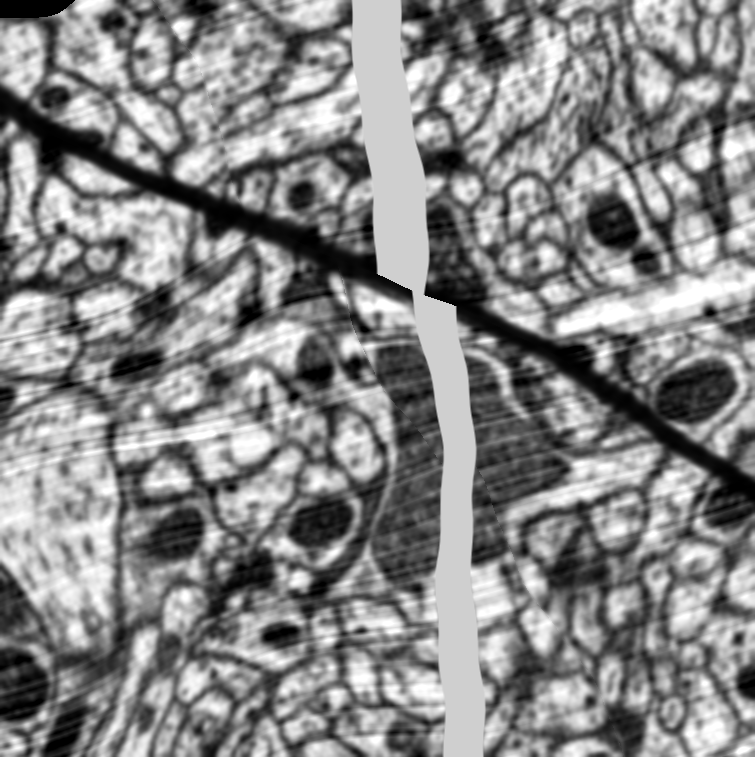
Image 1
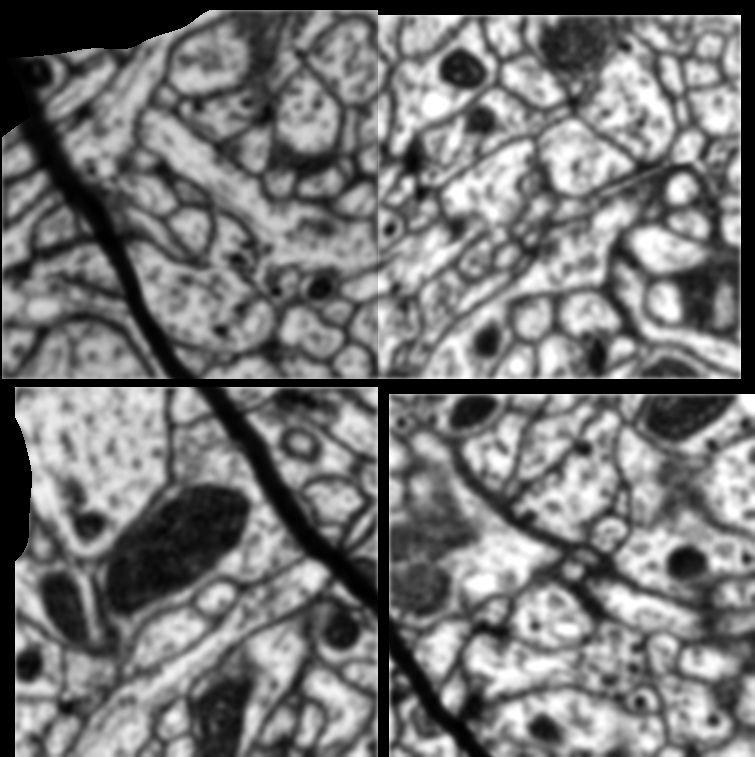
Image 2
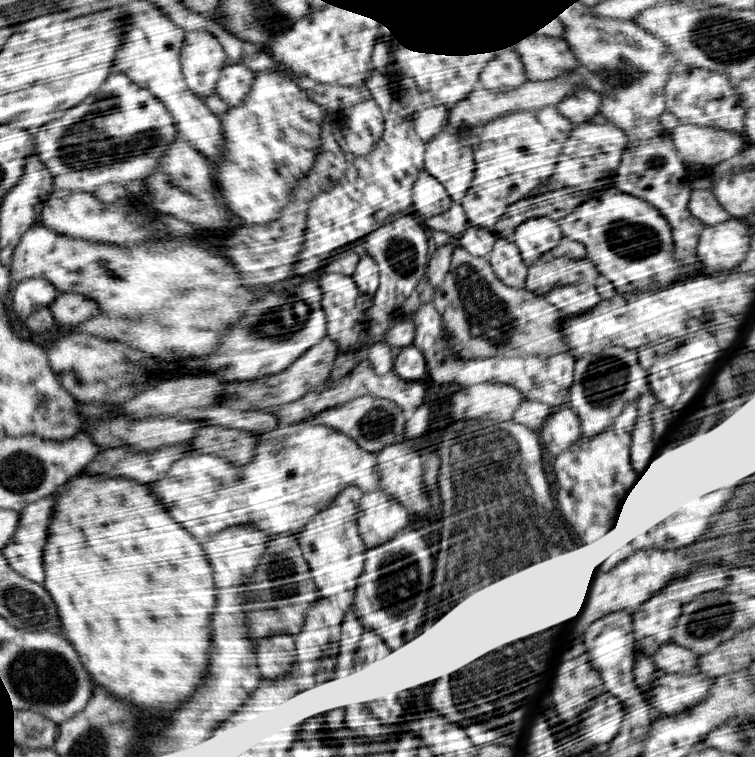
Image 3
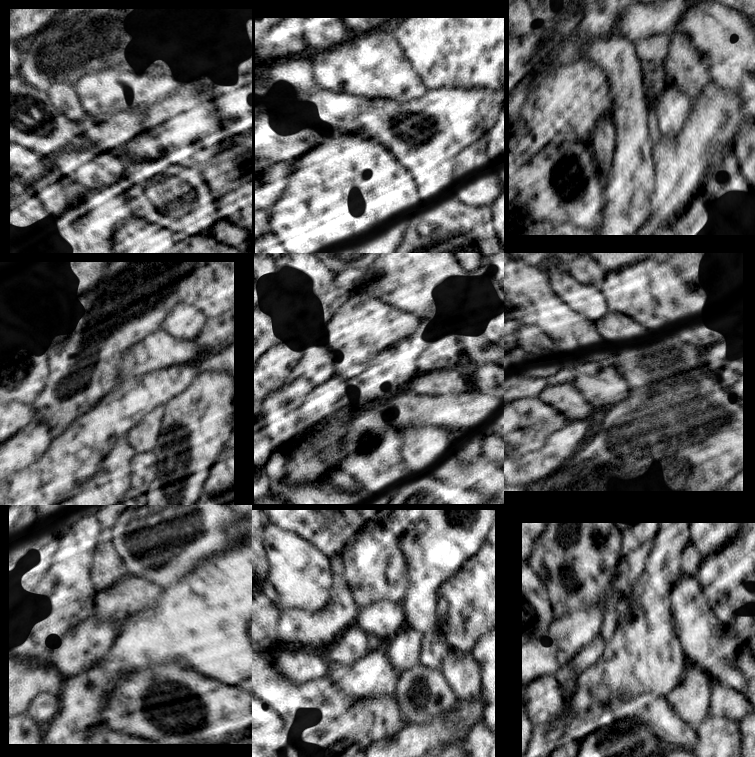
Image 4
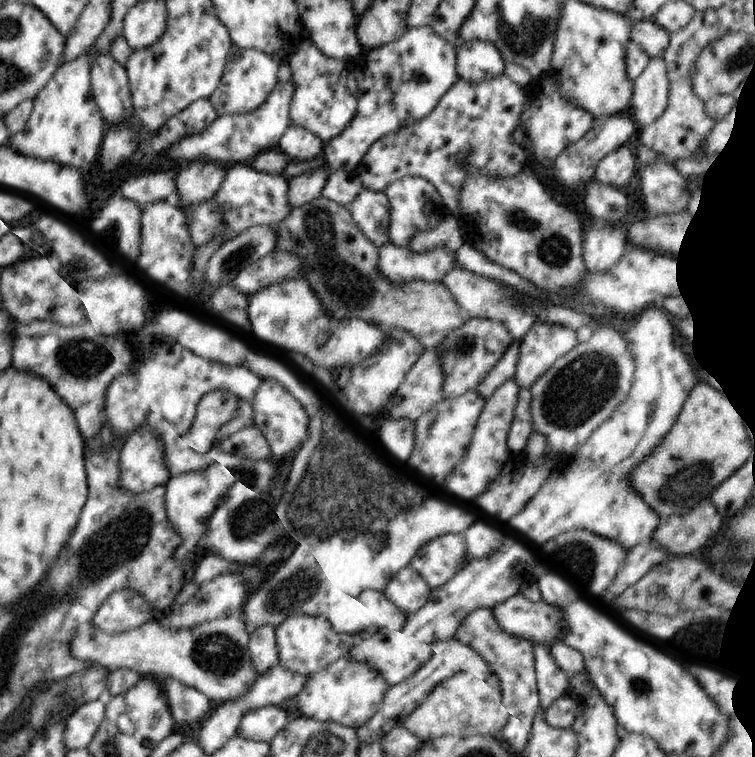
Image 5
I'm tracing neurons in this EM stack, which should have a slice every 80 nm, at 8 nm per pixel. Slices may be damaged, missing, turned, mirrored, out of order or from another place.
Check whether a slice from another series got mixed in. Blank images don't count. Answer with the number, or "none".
none

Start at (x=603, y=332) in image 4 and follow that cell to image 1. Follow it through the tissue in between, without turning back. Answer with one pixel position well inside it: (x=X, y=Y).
(x=381, y=315)

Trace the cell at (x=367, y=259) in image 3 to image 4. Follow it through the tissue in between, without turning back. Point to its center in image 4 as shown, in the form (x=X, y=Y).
(x=304, y=666)

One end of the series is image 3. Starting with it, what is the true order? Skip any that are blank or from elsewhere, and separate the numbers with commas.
3, 1, 5, 4, 2

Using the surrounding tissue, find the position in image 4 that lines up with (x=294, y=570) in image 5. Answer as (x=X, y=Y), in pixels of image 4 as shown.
(x=73, y=26)

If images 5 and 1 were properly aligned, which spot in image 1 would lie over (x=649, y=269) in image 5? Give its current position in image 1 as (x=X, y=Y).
(x=751, y=277)

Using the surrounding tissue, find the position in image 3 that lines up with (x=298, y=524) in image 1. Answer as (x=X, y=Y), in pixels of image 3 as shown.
(x=370, y=582)

